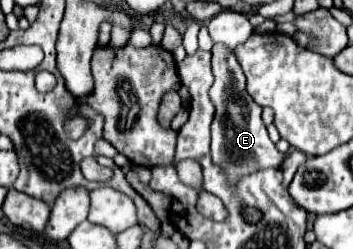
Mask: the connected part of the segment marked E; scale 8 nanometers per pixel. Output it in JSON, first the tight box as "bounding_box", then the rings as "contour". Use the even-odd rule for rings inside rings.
{"bounding_box":[210,45,284,183],"contour":[[[222,45],[212,49],[212,73],[214,85],[210,89],[210,99],[214,101],[216,115],[212,121],[212,161],[220,165],[228,179],[234,183],[240,177],[266,167],[280,167],[284,155],[270,141],[266,125],[262,123],[262,107],[246,93],[246,79],[240,63]]]}

